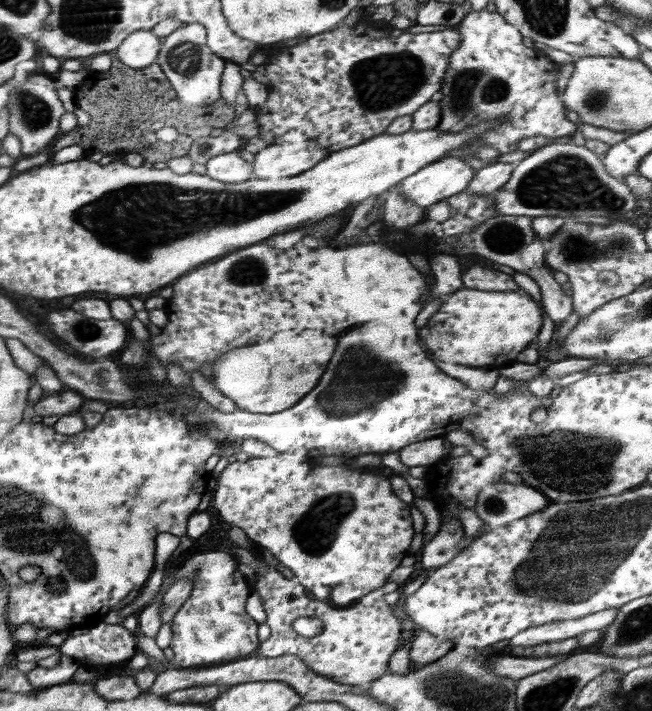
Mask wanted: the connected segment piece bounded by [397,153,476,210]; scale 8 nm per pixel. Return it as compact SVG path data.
M455 153L427 164L419 172L401 180L397 187L408 202L414 202L424 210L439 200L449 199L466 190L475 171Z

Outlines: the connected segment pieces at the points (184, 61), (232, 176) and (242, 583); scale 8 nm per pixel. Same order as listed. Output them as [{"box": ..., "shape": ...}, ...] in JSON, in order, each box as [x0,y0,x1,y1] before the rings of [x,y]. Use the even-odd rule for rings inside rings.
[{"box":[155,22,226,106],"shape":[[[198,22],[184,24],[162,38],[162,44],[155,60],[162,72],[172,82],[178,98],[190,106],[204,106],[221,97],[221,78],[226,60],[216,56],[207,45],[207,30]]]},{"box":[205,151,253,183],"shape":[[[236,151],[213,156],[205,166],[206,176],[223,183],[241,183],[253,178],[253,165]]]},{"box":[169,551,259,668],"shape":[[[209,551],[196,553],[176,572],[175,581],[193,576],[190,596],[171,620],[172,639],[169,647],[174,651],[172,662],[177,668],[204,668],[229,663],[246,657],[259,647],[259,624],[245,609],[246,599],[253,587],[238,568],[238,561],[225,551]]]}]

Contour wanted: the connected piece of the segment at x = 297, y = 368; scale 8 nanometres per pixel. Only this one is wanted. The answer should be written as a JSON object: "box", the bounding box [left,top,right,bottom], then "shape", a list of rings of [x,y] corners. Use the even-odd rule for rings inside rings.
{"box":[212,334,338,415],"shape":[[[300,334],[282,340],[282,350],[280,342],[274,338],[266,340],[264,344],[233,349],[226,355],[222,354],[212,364],[212,383],[216,390],[231,398],[239,408],[269,415],[282,412],[294,406],[318,384],[336,344],[338,340],[332,336],[306,338]]]}

